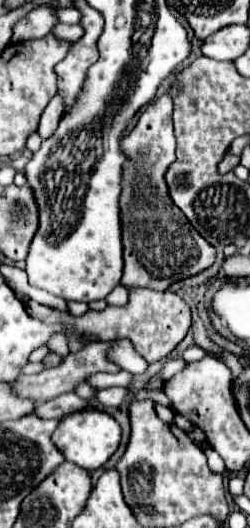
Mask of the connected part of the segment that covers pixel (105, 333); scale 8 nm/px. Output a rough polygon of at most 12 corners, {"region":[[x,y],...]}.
{"region":[[130,289],[122,307],[72,317],[26,301],[44,323],[70,323],[100,341],[128,337],[152,363],[190,329],[170,291]]}

